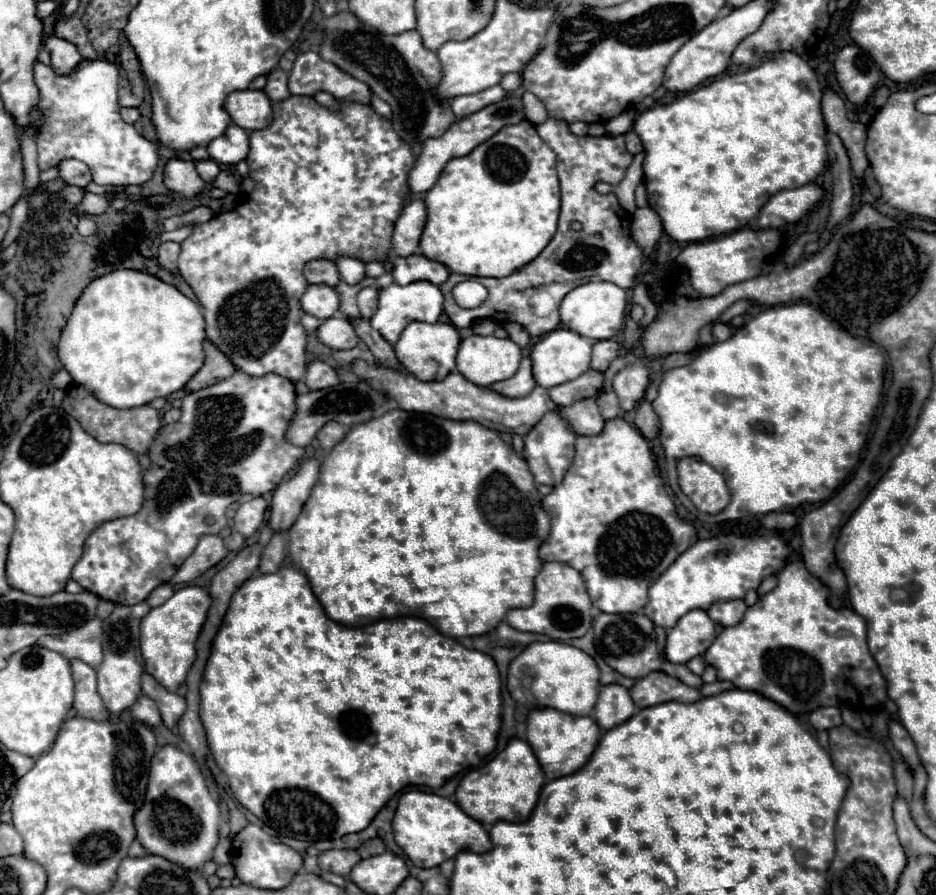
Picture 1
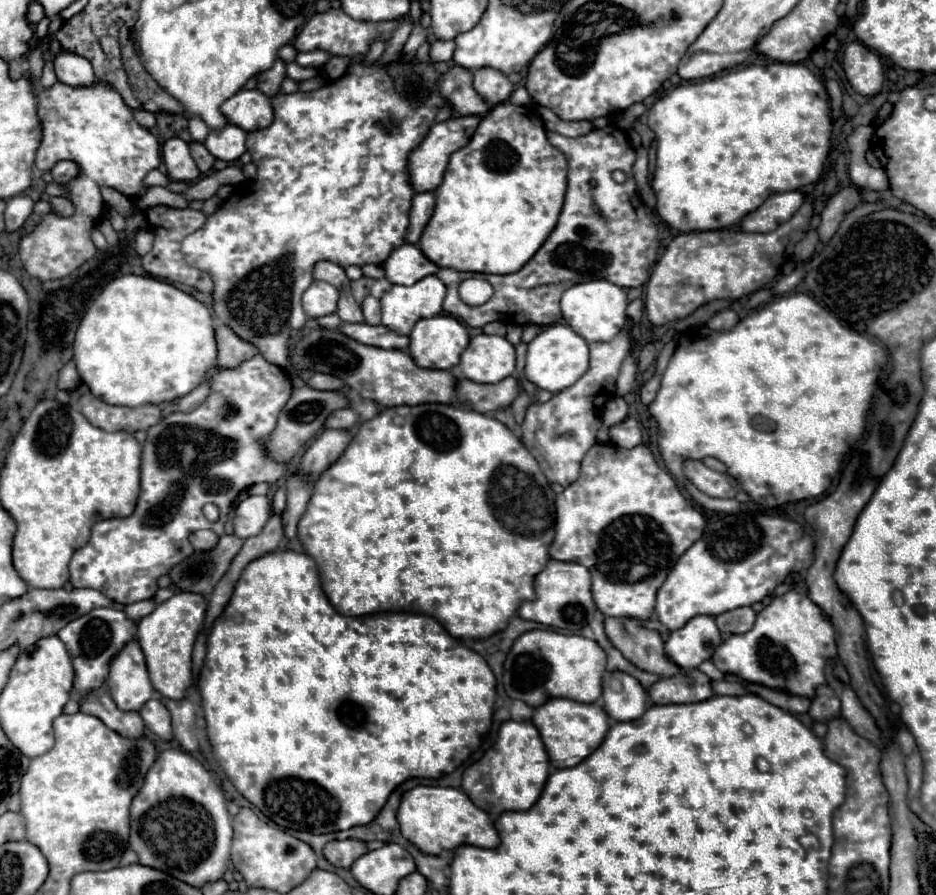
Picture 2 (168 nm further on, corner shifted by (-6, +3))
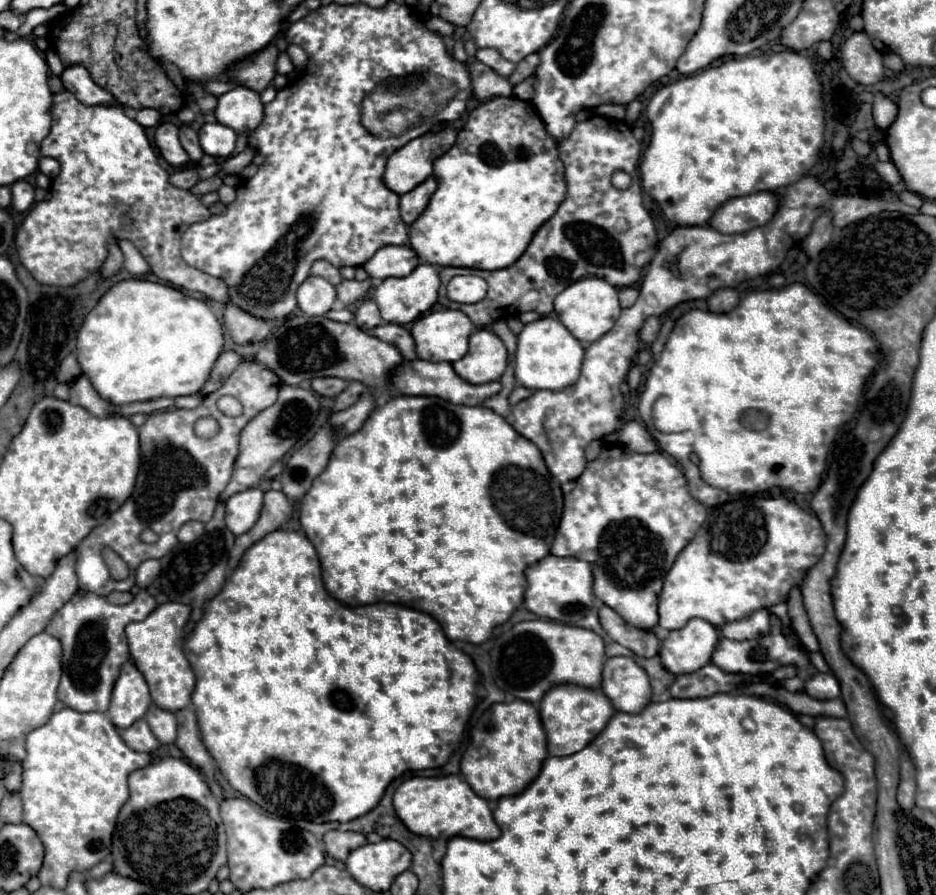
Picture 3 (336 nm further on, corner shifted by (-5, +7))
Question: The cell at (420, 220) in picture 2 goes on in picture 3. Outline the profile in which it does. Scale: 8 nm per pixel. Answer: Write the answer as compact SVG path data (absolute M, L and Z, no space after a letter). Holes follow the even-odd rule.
M429 177L427 181L423 181L421 185L417 185L413 191L403 193L401 195L401 219L411 225L427 207L431 195L435 193L437 183L433 177Z

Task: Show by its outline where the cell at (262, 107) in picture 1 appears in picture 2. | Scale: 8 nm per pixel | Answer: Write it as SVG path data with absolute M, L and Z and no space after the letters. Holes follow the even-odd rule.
M258 89L238 91L236 95L222 103L220 111L228 119L228 123L238 125L244 131L264 129L274 119L270 99Z

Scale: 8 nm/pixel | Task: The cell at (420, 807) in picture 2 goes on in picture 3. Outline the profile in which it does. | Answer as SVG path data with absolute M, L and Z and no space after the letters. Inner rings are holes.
M459 775L411 777L397 787L393 805L397 807L395 811L405 827L421 837L451 839L461 835L477 841L493 841L501 835L487 801L477 797L477 793L473 793L473 789Z

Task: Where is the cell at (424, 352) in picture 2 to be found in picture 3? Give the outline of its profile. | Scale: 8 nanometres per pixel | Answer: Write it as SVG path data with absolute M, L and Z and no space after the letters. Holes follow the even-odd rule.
M455 309L433 311L419 317L411 329L417 357L435 363L455 363L467 353L471 329L473 323L469 321L469 317Z

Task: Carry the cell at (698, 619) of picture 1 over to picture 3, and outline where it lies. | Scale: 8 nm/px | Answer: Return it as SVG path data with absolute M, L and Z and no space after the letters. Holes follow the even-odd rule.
M691 619L683 629L671 631L661 643L661 663L673 675L693 673L711 661L717 639L717 627L705 619Z

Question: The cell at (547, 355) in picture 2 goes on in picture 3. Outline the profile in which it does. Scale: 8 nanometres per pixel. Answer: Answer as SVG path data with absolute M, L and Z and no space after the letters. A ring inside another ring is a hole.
M541 317L523 327L517 335L517 355L515 355L515 379L531 389L549 389L559 391L573 381L577 381L583 363L583 345L577 337L569 333L569 329L555 317Z

